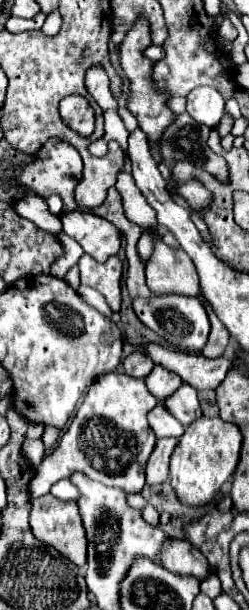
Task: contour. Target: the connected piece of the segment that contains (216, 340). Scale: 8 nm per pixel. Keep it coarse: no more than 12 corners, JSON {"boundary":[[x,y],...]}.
{"boundary":[[207,306],[211,334],[201,354],[207,358],[223,356],[229,342],[227,328]]}

